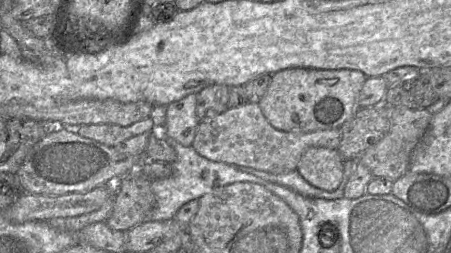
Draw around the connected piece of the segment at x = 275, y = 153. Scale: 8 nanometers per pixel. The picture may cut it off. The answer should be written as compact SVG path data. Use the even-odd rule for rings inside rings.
M247 102L242 106L228 108L214 117L206 117L199 121L191 147L201 156L214 162L280 174L296 170L299 159L308 148L337 149L340 140L340 128L306 133L278 130L264 117L257 102Z

